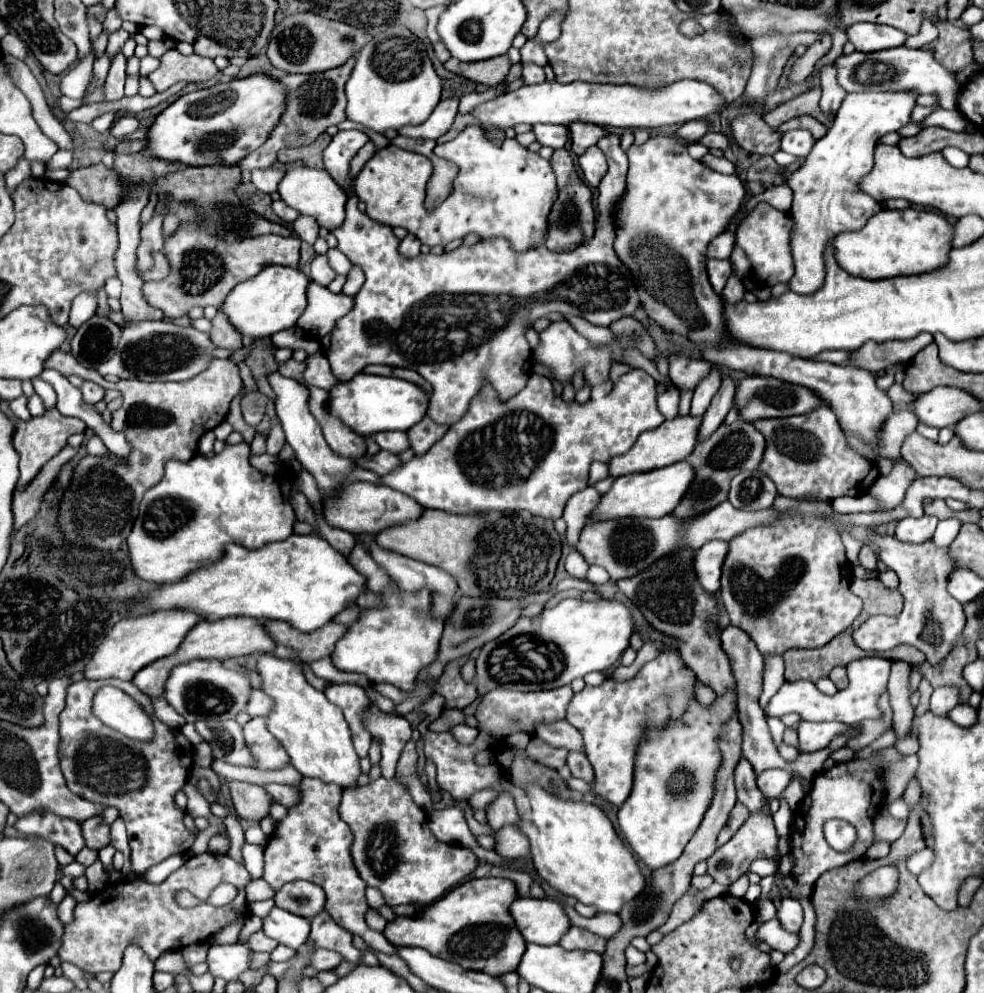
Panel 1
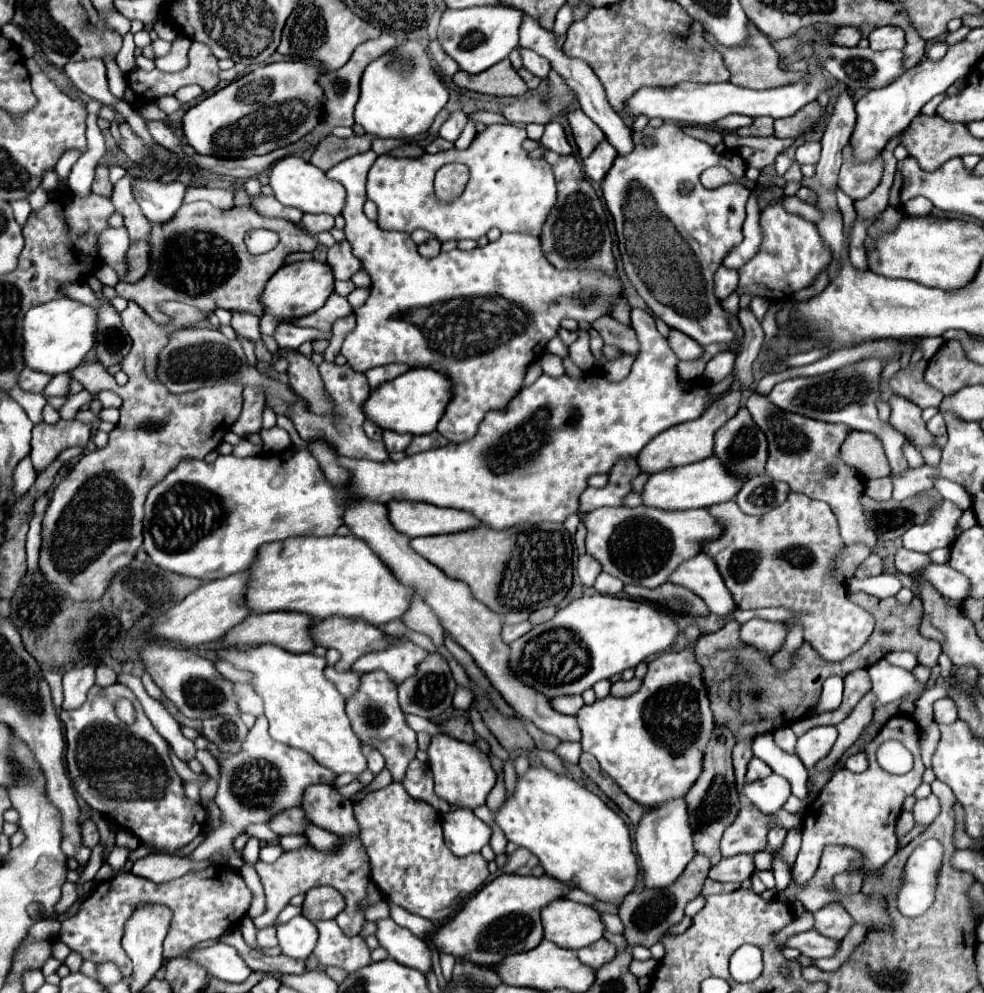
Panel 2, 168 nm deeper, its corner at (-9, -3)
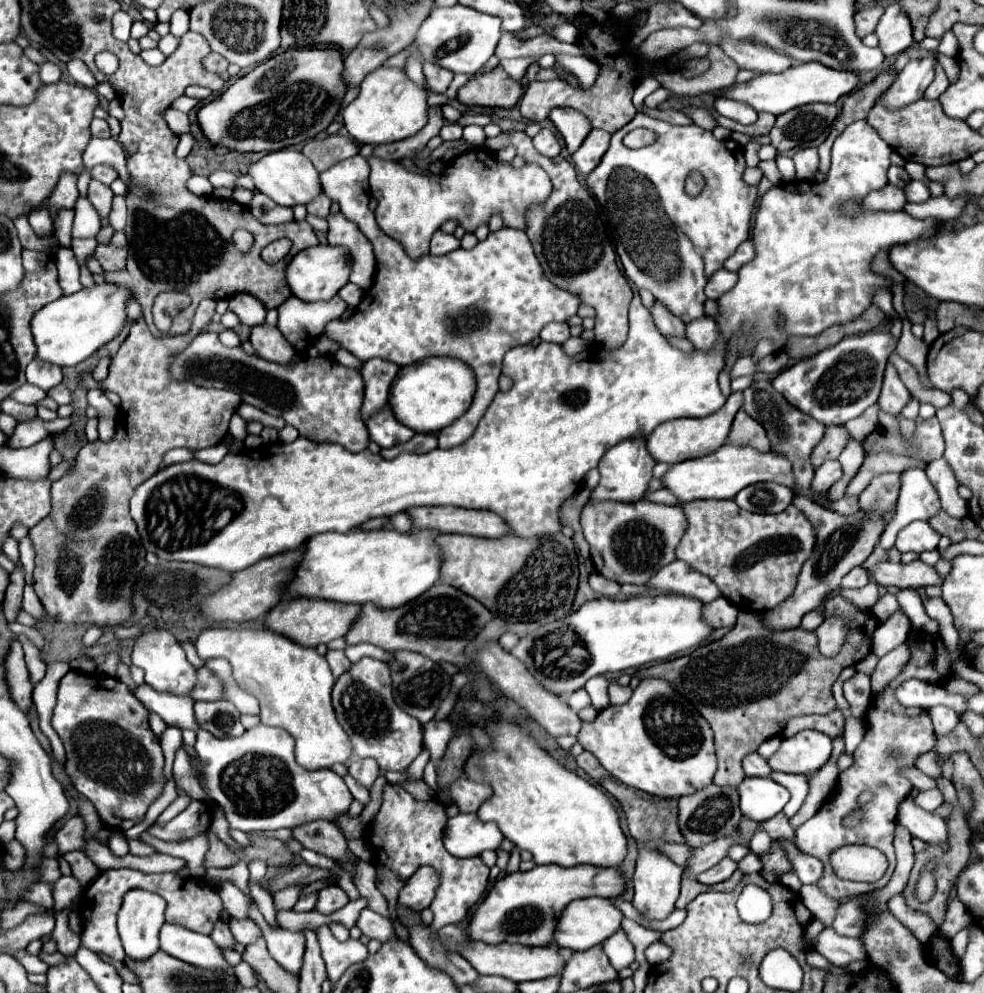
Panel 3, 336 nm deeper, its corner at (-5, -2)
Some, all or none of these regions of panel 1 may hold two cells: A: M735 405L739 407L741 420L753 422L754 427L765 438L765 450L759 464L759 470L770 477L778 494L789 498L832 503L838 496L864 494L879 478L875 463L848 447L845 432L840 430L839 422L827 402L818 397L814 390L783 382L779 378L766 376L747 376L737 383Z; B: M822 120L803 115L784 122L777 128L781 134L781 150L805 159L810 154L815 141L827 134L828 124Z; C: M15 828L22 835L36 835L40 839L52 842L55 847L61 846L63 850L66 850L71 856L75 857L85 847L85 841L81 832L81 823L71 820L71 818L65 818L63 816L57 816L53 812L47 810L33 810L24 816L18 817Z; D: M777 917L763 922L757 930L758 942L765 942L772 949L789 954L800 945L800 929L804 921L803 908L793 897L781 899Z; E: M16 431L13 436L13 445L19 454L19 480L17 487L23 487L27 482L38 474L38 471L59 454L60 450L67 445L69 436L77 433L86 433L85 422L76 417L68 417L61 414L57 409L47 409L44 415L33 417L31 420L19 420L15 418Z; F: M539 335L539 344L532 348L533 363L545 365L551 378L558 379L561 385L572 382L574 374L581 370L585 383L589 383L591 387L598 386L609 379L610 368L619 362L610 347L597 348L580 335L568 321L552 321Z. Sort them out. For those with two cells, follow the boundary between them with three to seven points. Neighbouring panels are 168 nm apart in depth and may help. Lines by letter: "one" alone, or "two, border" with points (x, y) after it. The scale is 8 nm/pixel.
A: two, border (826, 405), (820, 405), (807, 413), (782, 416), (780, 418), (758, 418), (753, 422)
B: two, border (781, 135), (789, 129), (804, 128), (811, 133), (815, 140)
C: one
D: two, border (777, 916), (777, 920), (786, 929), (798, 933)
E: one
F: one

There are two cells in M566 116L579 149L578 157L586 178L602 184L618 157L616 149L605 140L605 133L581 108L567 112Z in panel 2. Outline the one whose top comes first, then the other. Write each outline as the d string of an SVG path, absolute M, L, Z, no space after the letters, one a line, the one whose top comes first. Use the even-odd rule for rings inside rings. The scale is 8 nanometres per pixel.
M581 108L567 112L566 116L579 149L579 161L585 160L595 147L605 140L605 133L583 113Z
M603 140L603 142L595 147L589 157L581 161L586 178L592 182L596 181L602 184L603 179L609 173L617 157L616 149L609 142Z

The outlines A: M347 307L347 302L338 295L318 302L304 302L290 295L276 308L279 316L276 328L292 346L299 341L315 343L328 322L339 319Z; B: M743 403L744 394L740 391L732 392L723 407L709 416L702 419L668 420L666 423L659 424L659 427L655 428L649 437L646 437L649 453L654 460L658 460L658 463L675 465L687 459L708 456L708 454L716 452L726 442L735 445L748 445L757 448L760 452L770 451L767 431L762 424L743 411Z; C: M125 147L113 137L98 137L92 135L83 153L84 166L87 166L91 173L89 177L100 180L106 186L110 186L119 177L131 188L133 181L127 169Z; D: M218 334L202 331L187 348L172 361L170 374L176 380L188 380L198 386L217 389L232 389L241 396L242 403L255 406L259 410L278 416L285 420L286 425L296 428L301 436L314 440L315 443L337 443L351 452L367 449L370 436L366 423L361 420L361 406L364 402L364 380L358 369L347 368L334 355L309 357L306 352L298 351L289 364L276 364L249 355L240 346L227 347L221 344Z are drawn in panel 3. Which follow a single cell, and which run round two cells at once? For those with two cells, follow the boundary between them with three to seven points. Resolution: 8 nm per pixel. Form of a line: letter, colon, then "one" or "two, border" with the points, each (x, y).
A: one
B: two, border (741, 409), (735, 414), (731, 422), (726, 438), (727, 441)
C: two, border (90, 169), (99, 163), (104, 163), (110, 165), (118, 173), (118, 176)
D: one

